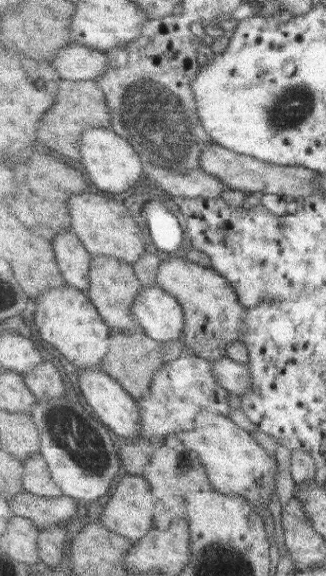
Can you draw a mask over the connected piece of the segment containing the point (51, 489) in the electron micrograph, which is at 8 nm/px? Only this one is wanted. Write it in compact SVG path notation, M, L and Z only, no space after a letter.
M36 452L25 464L27 467L25 486L28 492L47 497L59 497L66 494L57 483L43 452Z

